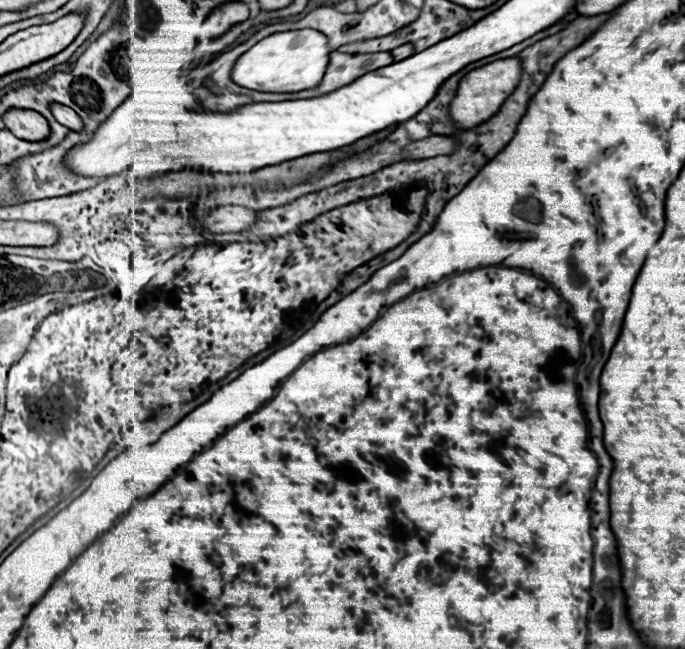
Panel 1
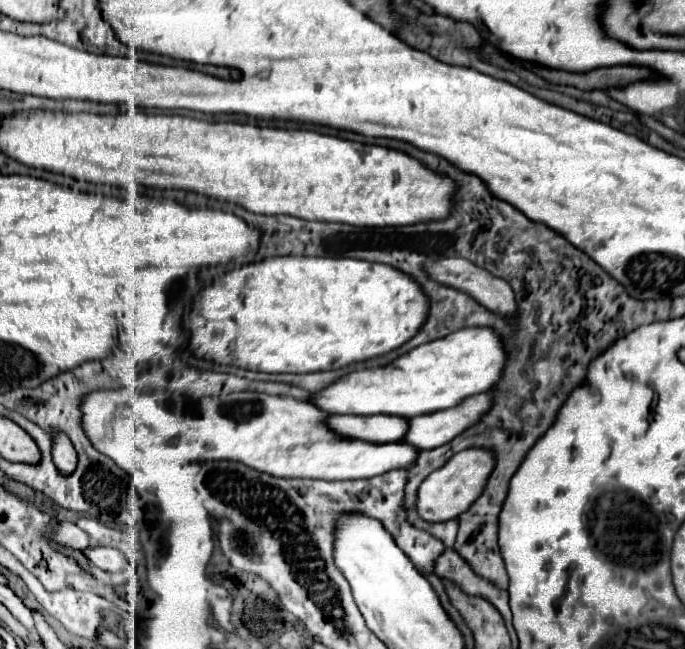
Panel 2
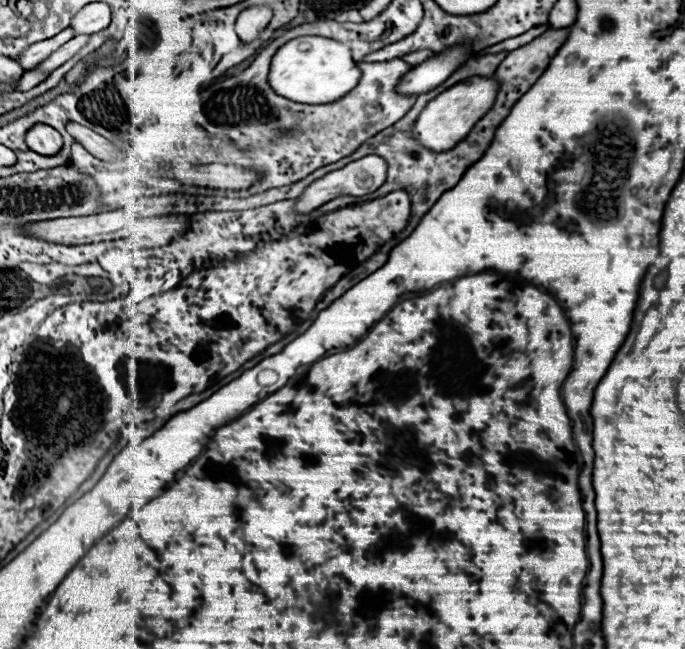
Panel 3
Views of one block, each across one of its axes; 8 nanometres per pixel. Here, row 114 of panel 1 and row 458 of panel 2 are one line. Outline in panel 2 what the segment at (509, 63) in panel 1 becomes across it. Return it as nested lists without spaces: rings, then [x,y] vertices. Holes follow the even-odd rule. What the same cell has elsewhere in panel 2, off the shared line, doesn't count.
[[[468,448],[452,456],[442,468],[434,470],[418,488],[418,516],[426,522],[446,522],[470,508],[470,504],[482,494],[482,484],[486,484],[486,476],[490,476],[490,468],[494,468],[494,458],[490,452],[482,448]]]

